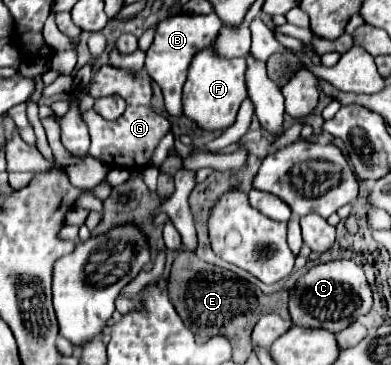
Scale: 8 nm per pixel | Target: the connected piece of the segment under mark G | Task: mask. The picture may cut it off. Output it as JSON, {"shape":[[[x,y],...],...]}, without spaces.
{"shape":[[[129,105],[125,113],[113,121],[103,119],[95,109],[83,111],[81,119],[85,121],[91,137],[89,155],[103,161],[109,167],[145,167],[151,161],[153,151],[163,139],[163,135],[171,129],[171,121],[165,115],[155,113],[151,107],[143,105]]]}

